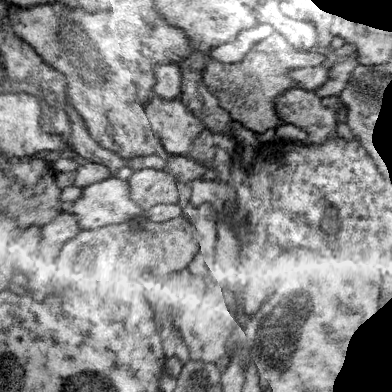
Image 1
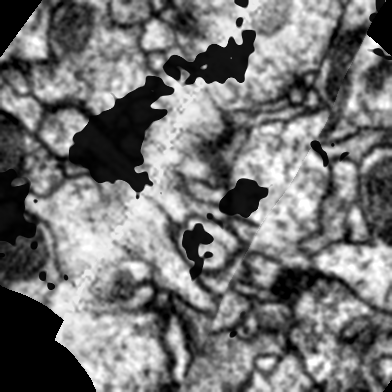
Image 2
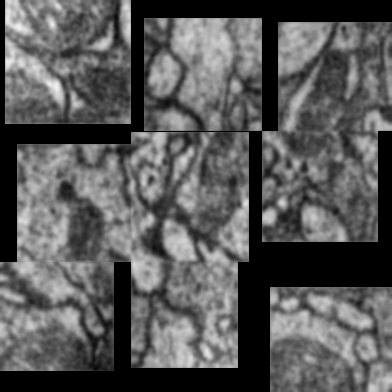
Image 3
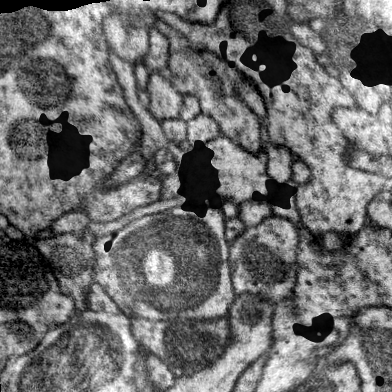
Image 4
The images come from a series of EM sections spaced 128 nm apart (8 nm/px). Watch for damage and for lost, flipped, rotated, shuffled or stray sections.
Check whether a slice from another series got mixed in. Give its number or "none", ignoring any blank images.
3

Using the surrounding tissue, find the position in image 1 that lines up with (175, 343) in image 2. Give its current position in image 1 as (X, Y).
(240, 53)

